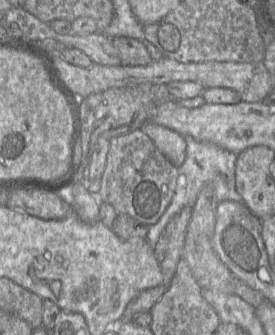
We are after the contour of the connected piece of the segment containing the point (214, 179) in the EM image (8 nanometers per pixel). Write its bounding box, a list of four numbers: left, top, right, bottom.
[146,135,243,247]

